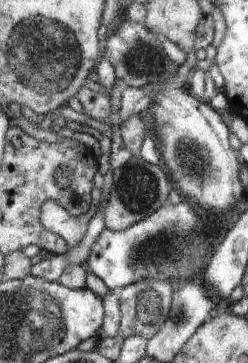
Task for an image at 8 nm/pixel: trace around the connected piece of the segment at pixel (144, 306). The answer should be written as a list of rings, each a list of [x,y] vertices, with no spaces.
[[[142,279],[119,289],[118,292],[121,304],[119,334],[124,338],[139,334],[148,340],[160,330],[160,327],[166,322],[168,315],[171,314],[171,303],[174,302],[174,292],[172,291],[170,282],[167,280]]]

